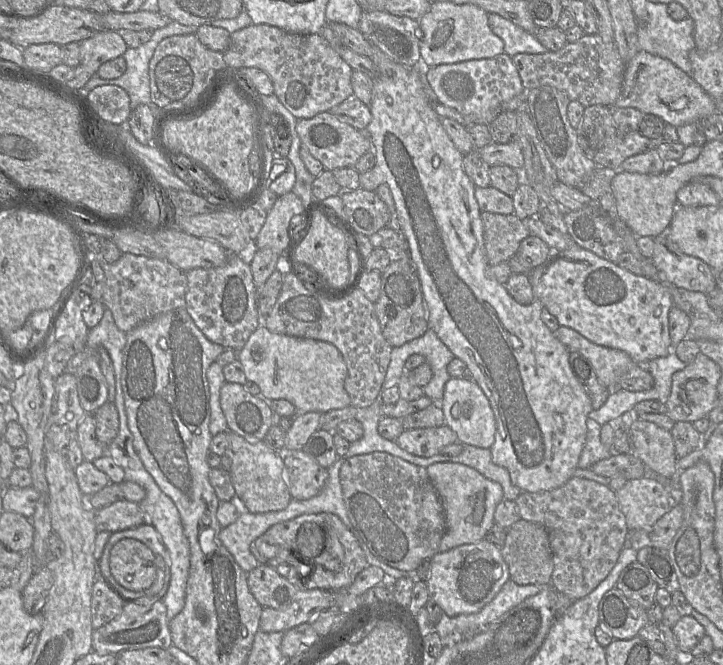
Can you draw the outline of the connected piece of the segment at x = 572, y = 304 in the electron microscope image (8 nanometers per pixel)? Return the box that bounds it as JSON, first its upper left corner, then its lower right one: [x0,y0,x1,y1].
[529,244,674,365]

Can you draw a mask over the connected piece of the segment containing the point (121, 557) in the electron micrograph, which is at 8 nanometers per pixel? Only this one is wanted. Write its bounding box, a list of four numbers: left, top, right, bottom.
[110,539,156,590]

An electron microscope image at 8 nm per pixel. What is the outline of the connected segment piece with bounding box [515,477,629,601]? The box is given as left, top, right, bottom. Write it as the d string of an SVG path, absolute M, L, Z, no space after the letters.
M571 477L563 486L543 492L522 492L515 500L520 518L542 525L548 533L553 558L551 587L571 600L579 600L591 593L615 566L622 549L627 546L629 528L616 498L608 485Z

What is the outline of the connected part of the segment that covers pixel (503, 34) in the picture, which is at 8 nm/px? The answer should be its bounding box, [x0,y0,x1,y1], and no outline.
[489,14,549,57]

